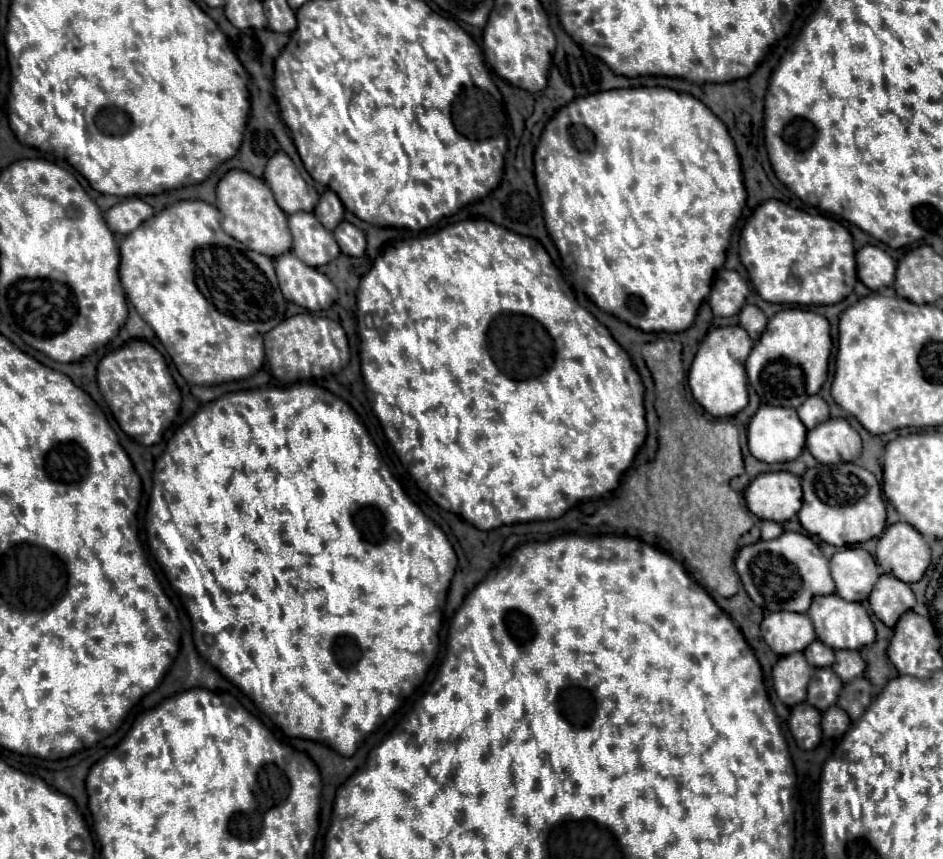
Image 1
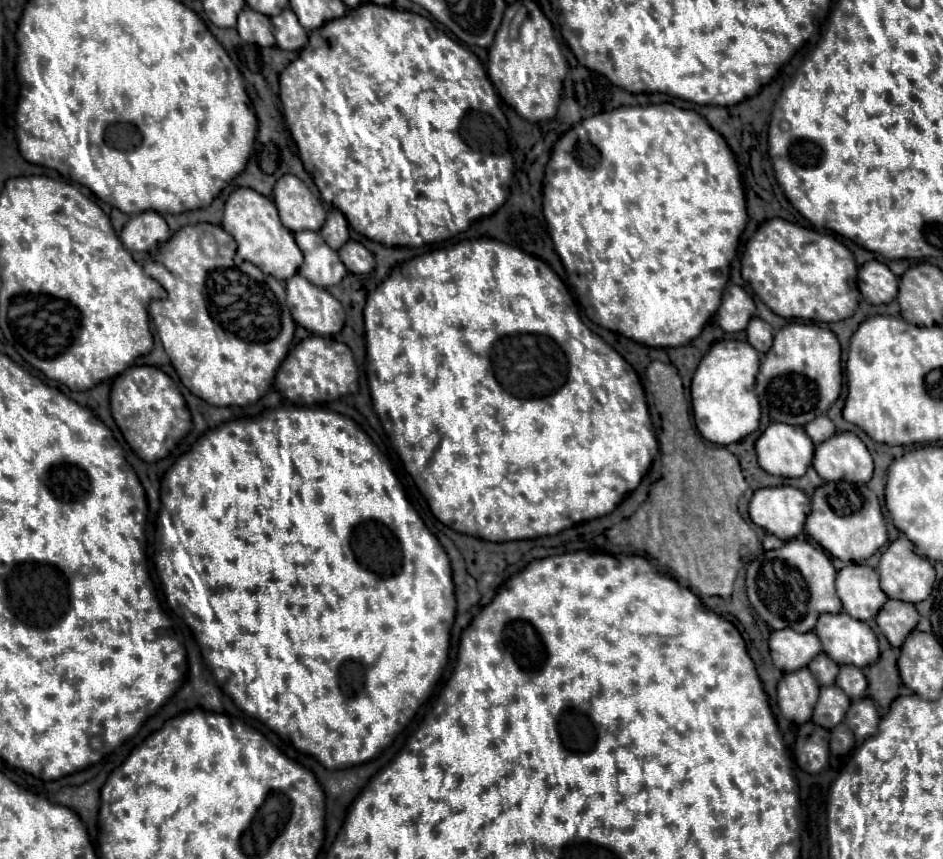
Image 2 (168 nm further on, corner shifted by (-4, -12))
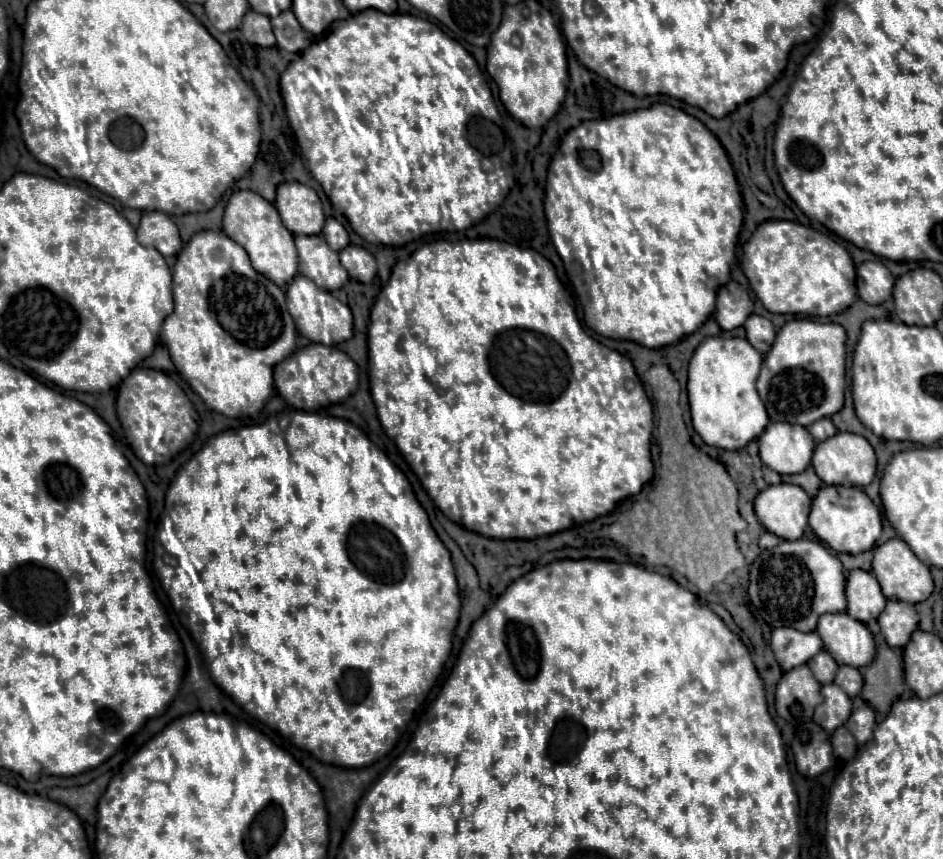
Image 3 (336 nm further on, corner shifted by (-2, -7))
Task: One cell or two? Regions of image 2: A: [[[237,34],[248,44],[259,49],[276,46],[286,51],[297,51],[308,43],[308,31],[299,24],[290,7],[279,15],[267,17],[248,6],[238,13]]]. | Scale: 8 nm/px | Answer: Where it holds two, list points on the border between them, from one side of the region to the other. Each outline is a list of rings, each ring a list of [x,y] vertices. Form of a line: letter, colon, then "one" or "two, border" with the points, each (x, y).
A: two, border (270, 17), (271, 30), (276, 45)

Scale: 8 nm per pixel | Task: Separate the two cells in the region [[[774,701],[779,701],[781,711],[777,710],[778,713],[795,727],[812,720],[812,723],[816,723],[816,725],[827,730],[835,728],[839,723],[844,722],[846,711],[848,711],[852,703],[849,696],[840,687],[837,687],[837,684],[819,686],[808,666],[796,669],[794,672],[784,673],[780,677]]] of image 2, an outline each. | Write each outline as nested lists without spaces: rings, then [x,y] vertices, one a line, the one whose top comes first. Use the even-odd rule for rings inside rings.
[[[808,666],[784,673],[776,687],[774,701],[779,701],[778,713],[795,727],[812,720],[820,692],[819,683]]]
[[[837,684],[820,686],[818,700],[812,714],[812,723],[827,730],[835,728],[839,723],[844,722],[846,711],[851,703],[852,700],[840,687],[837,687]]]

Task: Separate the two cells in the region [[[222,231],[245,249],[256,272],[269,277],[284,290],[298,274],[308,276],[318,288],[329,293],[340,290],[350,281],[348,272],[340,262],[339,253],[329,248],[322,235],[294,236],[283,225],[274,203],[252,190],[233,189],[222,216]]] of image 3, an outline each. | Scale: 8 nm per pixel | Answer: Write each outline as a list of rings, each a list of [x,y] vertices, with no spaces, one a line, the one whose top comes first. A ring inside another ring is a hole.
[[[233,189],[222,216],[222,231],[230,240],[245,249],[253,269],[269,277],[279,288],[285,290],[286,285],[298,275],[298,253],[294,234],[283,225],[274,203],[265,200],[257,192]]]
[[[322,235],[294,236],[294,244],[298,253],[298,274],[308,276],[318,288],[332,293],[350,281],[339,253],[329,248]]]

